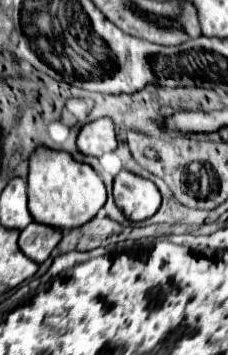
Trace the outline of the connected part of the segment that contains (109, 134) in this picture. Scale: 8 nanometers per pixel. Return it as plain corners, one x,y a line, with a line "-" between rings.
103,117
99,121
91,121
81,127
77,147
83,155
99,157
101,153
117,149
117,137
115,137
115,125
109,117

